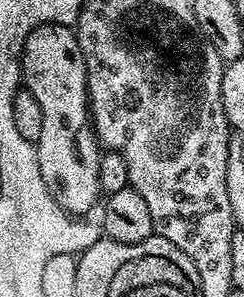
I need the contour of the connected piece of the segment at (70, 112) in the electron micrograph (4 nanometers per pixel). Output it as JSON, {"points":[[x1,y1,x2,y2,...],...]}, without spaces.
{"points":[[39,25,32,29,20,56,20,68,23,84,42,109,44,135,36,145,36,158,48,193,65,213,88,213,102,197,100,181,88,185,88,177,99,177,102,153,90,124,86,63,75,32,66,25]]}

